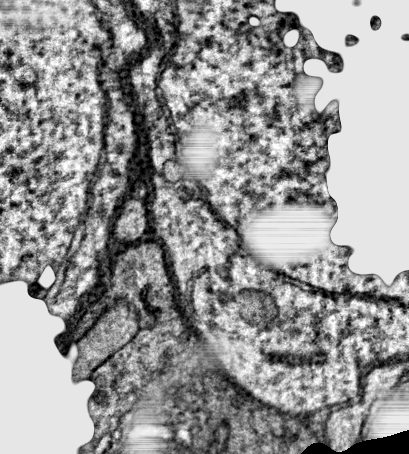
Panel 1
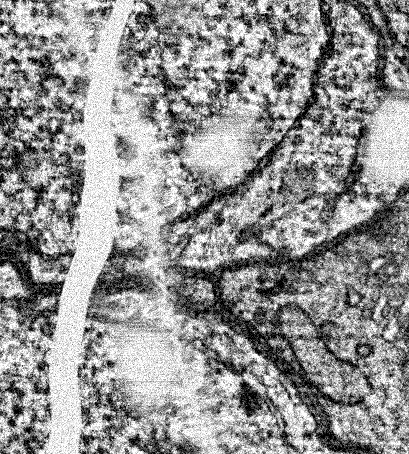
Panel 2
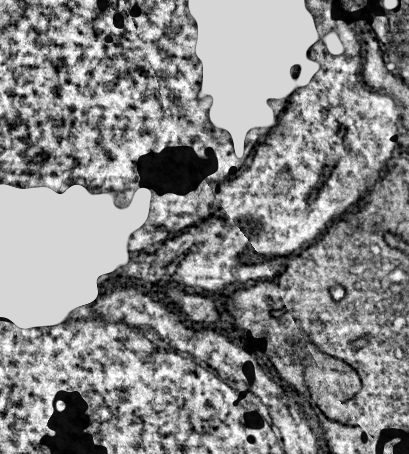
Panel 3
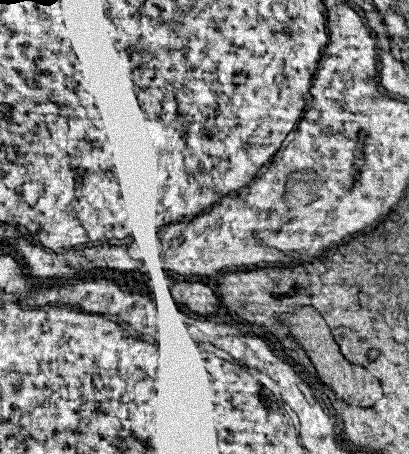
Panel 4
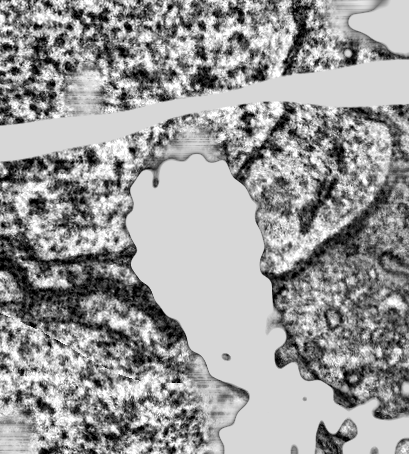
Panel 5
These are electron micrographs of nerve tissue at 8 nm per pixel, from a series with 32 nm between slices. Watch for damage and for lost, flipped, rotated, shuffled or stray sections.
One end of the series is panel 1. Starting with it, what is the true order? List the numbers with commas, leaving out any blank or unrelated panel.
1, 4, 2, 5, 3

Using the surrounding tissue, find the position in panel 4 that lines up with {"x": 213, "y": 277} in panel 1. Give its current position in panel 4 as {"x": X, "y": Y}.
{"x": 264, "y": 225}

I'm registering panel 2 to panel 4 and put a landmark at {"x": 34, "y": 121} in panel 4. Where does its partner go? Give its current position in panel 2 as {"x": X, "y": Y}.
{"x": 37, "y": 126}

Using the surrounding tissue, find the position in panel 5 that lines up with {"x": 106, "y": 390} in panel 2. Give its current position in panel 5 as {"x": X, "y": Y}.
{"x": 109, "y": 406}

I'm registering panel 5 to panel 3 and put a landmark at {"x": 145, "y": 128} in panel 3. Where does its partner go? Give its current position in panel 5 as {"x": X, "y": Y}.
{"x": 124, "y": 103}

